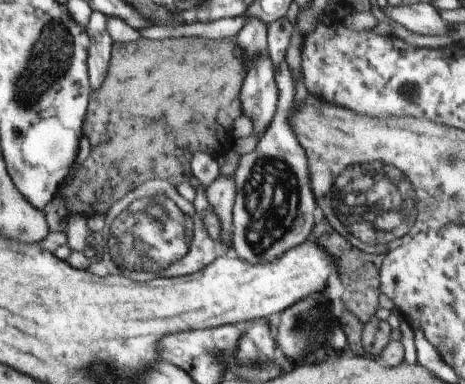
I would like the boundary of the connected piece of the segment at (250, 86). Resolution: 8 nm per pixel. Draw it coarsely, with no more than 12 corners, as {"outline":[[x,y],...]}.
{"outline":[[248,19],[235,42],[247,74],[239,98],[259,138],[278,101],[265,25]]}

